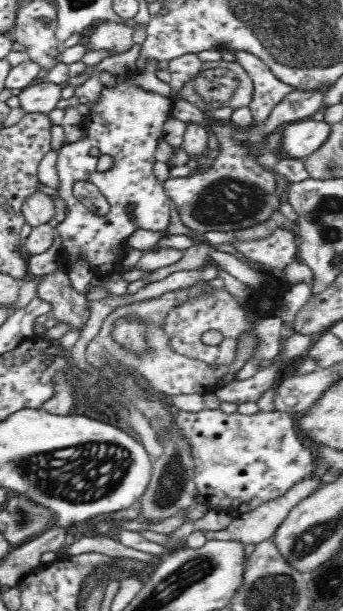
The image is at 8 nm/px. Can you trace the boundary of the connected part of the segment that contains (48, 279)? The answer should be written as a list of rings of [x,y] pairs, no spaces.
[[[55,270],[43,276],[30,276],[30,280],[41,282],[37,288],[37,296],[51,303],[54,318],[68,322],[70,328],[85,326],[89,318],[87,298],[73,288],[67,273]]]

